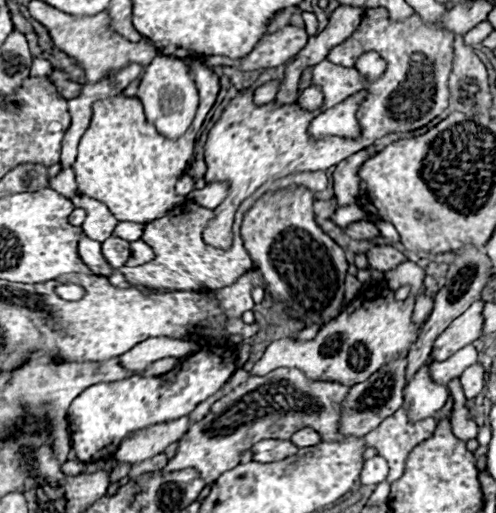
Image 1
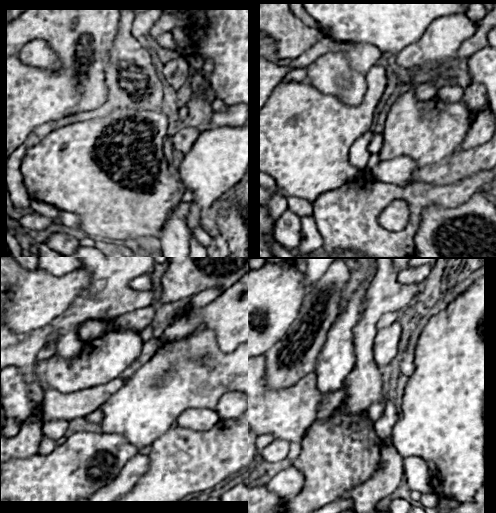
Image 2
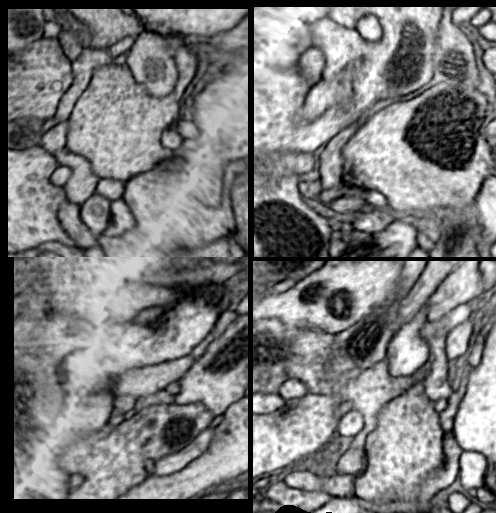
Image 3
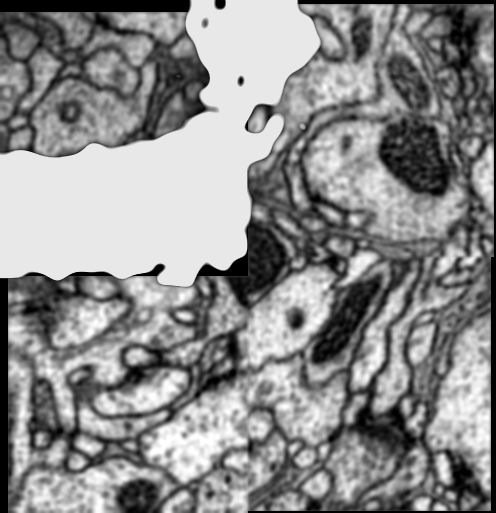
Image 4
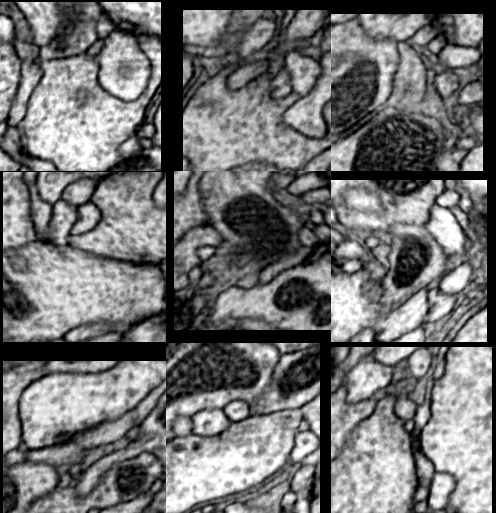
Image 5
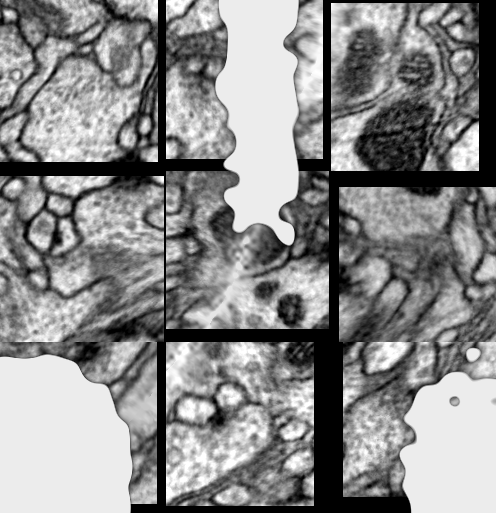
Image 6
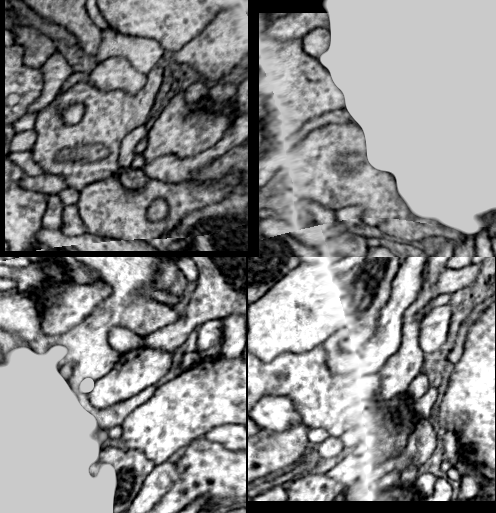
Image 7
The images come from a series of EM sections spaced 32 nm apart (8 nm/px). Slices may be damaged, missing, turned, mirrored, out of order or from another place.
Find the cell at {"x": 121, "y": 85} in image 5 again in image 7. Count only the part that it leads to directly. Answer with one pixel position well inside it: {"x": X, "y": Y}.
{"x": 112, "y": 75}

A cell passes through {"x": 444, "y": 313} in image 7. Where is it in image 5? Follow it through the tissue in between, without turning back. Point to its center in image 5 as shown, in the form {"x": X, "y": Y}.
{"x": 419, "y": 362}

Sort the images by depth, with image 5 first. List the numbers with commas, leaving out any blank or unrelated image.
5, 1, 3, 6, 2, 4, 7

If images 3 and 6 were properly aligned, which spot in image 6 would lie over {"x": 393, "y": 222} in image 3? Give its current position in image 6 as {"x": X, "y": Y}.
{"x": 366, "y": 253}

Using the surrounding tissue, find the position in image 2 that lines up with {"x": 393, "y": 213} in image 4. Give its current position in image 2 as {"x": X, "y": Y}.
{"x": 108, "y": 211}

